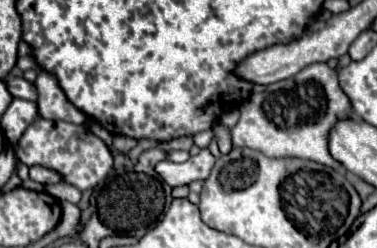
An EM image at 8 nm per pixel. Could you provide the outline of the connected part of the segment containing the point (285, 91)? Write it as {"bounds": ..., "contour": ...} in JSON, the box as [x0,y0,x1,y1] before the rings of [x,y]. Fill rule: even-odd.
{"bounds":[230,64,350,166],"contour":[[[310,64],[292,78],[264,86],[260,92],[254,92],[242,104],[240,118],[236,126],[230,130],[232,144],[236,148],[246,146],[258,150],[272,158],[306,158],[306,160],[322,162],[326,166],[338,166],[338,162],[334,162],[334,158],[326,154],[326,142],[322,142],[322,134],[326,134],[326,126],[330,126],[330,118],[334,118],[334,114],[350,114],[348,110],[350,110],[350,100],[338,86],[336,70],[332,70],[328,64]]]}

